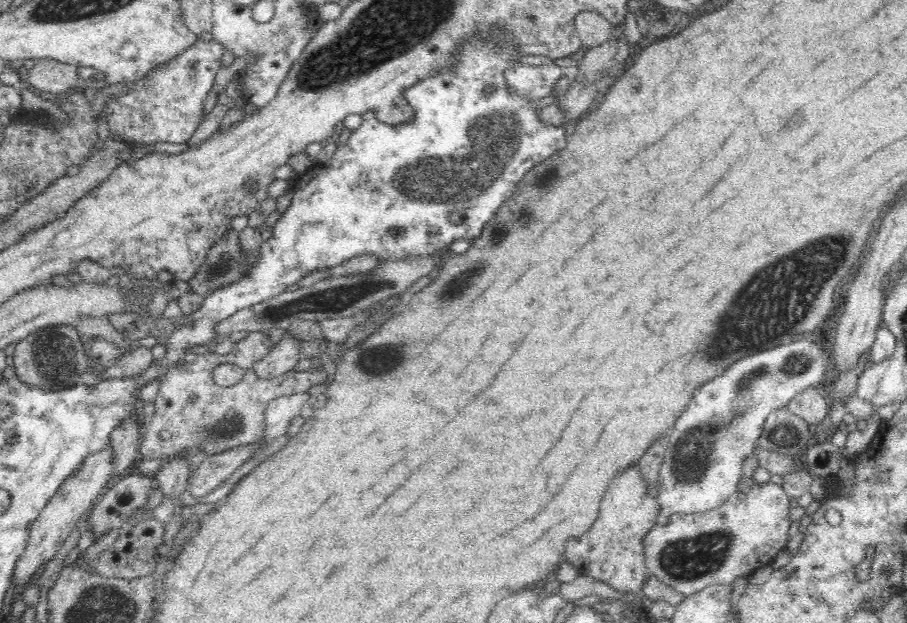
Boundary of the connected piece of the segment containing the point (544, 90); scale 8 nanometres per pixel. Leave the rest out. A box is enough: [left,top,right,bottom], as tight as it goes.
[504,62,562,101]

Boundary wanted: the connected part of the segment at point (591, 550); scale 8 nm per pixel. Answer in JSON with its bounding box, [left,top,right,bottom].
[563,468,659,597]

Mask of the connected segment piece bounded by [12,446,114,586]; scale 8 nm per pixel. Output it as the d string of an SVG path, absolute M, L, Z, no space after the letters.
M108 446L104 450L99 450L84 458L80 468L64 480L58 492L54 494L52 500L46 504L46 507L42 509L42 512L32 524L29 541L23 555L16 560L12 582L15 582L18 586L24 586L24 584L28 586L36 582L37 578L34 574L38 572L38 568L44 568L46 563L56 556L56 552L66 542L66 538L70 536L70 532L76 526L76 522L80 520L80 516L93 507L94 502L106 490L106 484L112 478L112 464L114 464L112 447Z

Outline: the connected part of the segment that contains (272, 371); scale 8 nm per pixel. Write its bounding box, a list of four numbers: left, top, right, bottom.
[254,331,300,379]

